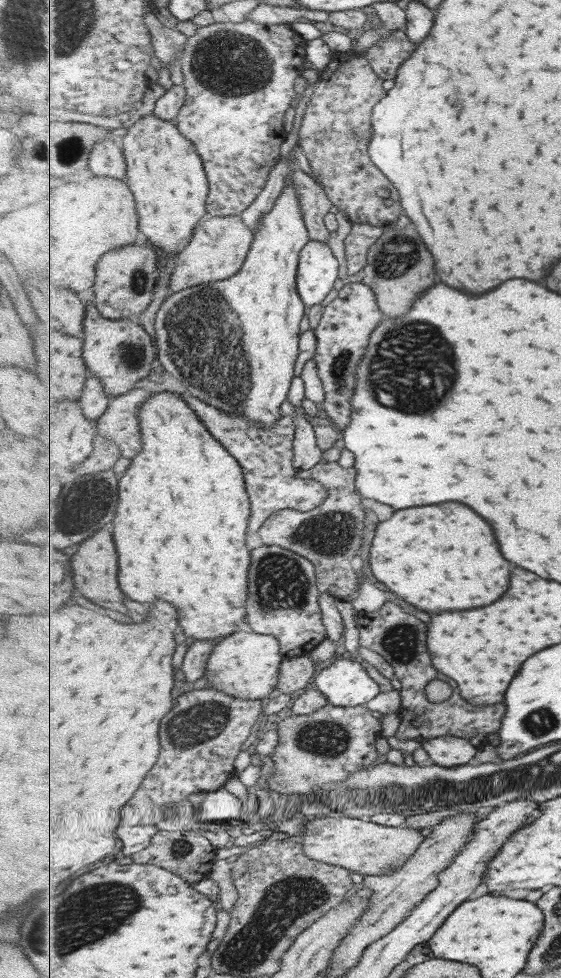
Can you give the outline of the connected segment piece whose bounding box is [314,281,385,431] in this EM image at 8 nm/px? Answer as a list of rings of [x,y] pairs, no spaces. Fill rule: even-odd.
[[[361,282],[348,283],[334,294],[324,308],[318,328],[315,329],[317,349],[314,357],[319,376],[324,384],[325,401],[321,404],[342,431],[351,424],[353,400],[358,390],[357,370],[363,358],[370,352],[370,339],[380,328],[385,317],[378,305],[375,291]]]

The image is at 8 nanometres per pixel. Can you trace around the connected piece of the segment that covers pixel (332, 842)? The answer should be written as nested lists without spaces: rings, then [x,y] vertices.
[[[343,813],[309,822],[305,831],[303,849],[309,857],[332,865],[341,865],[351,873],[361,875],[390,875],[400,870],[423,842],[426,842],[426,837],[419,829],[381,826]]]

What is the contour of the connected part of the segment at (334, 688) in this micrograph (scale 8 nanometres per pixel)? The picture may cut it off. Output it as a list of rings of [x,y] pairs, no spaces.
[[[342,658],[325,667],[313,682],[329,703],[355,707],[371,702],[381,693],[379,684],[367,674],[359,660]]]

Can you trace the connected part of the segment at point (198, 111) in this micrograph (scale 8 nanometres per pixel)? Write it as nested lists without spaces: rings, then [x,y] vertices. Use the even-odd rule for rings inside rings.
[[[244,20],[239,23],[219,22],[211,25],[200,27],[196,30],[196,34],[186,40],[185,49],[181,54],[181,71],[183,72],[183,85],[185,87],[186,99],[181,112],[177,118],[177,125],[179,130],[185,138],[191,140],[195,144],[202,160],[206,166],[207,176],[210,179],[210,194],[207,200],[207,210],[211,215],[229,216],[229,215],[241,215],[245,212],[257,197],[263,192],[265,185],[267,184],[270,172],[273,167],[280,161],[281,156],[281,144],[287,140],[287,132],[285,132],[285,112],[291,108],[291,102],[295,100],[297,94],[295,89],[300,86],[297,82],[297,78],[301,76],[305,68],[305,38],[302,34],[299,34],[293,26],[288,24],[259,24],[259,22],[253,22],[253,20]]]

